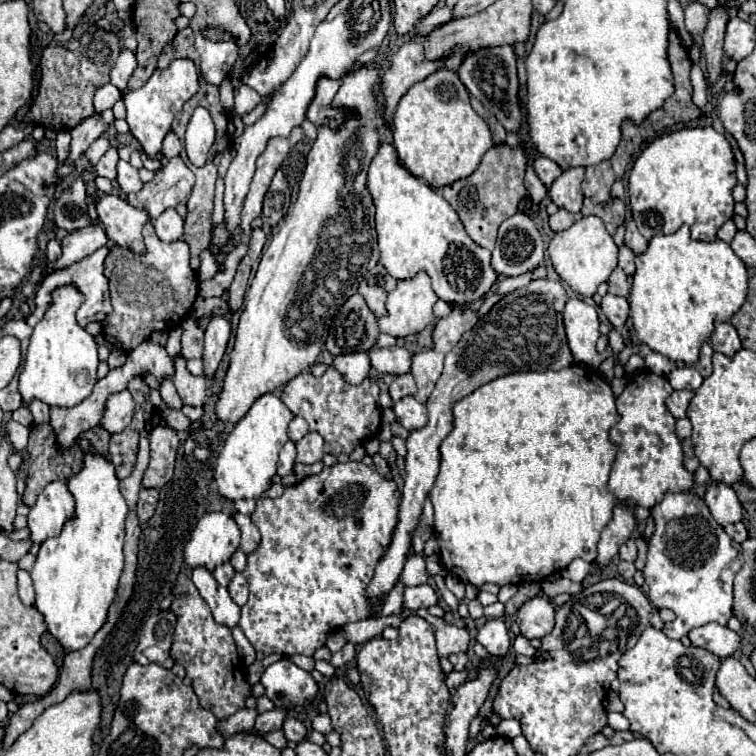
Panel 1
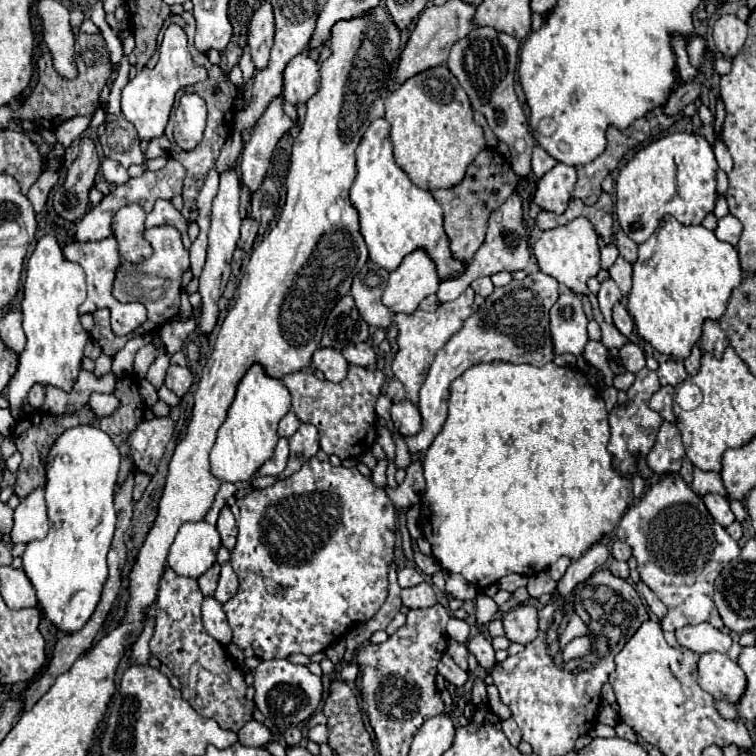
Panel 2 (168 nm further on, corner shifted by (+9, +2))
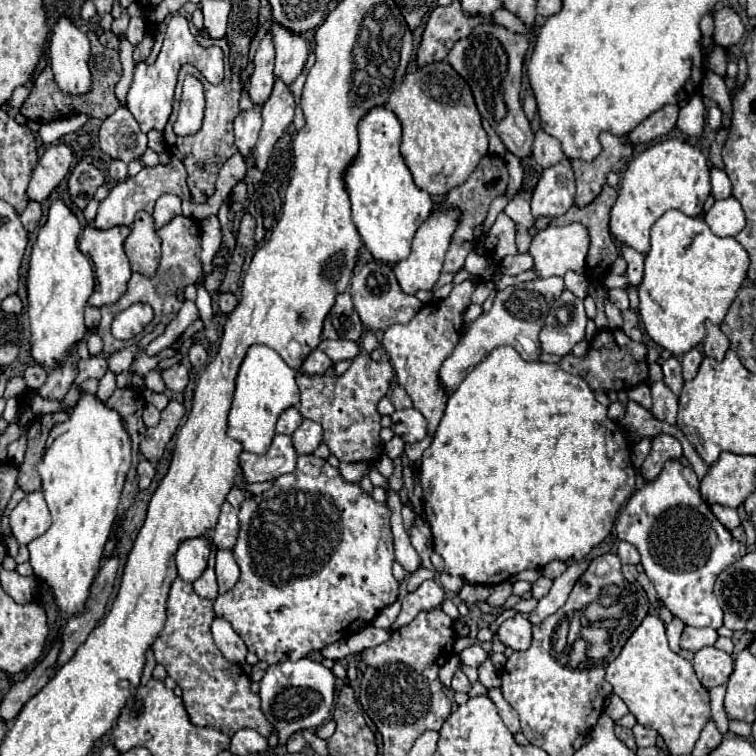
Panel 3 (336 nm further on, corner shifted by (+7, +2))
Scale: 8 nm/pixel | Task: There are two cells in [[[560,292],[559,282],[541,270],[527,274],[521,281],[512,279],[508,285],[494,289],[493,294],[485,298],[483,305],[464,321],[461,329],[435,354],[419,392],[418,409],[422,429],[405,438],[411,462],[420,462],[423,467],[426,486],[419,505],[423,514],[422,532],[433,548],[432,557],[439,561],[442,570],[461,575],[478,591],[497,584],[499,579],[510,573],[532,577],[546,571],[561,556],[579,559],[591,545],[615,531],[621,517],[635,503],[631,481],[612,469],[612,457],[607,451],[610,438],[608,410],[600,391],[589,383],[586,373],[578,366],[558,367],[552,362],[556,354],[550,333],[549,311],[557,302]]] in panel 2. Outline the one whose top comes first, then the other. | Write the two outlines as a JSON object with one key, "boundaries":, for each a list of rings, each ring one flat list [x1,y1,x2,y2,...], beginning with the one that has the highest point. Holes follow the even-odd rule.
{"boundaries":[[[541,270,527,274,521,281,512,279,508,285,497,287,485,298,483,305,464,321,461,329,437,351,419,392,418,409,422,429,405,438,411,462,422,462,427,449,441,433,448,417,448,392,454,379,467,369,481,363,509,363,542,366,555,359,550,333,549,311,561,292,559,282]],[[493,361,473,365,451,382,448,392,448,417,441,433,435,437,433,444,421,462,426,481,424,495,420,502,423,514,423,536,433,548,433,555,441,564,442,570,461,575,477,590,487,589,490,585,497,584,499,579,506,575,519,574,532,577,534,574,546,571,561,556,569,559,579,559,591,545,600,542,600,539,616,530,621,517,629,506,635,503,631,481,619,476,612,469,612,457,607,451,610,438,608,412,605,401,601,398,600,391,595,385,589,383,584,370,578,366,560,366,549,362,542,366,514,365]]]}

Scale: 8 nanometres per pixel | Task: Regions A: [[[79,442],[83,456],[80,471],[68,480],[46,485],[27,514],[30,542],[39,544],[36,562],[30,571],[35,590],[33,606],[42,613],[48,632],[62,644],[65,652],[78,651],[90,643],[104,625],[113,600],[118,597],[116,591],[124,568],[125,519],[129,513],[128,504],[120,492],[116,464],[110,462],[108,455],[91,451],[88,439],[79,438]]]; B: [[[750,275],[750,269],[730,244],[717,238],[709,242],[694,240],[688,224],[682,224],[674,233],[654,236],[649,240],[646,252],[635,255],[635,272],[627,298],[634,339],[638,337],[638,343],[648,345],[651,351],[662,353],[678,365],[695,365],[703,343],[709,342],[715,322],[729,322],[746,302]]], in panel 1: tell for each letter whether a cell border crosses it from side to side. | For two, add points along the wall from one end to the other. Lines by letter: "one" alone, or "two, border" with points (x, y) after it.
A: two, border (67, 480), (67, 490), (73, 498), (73, 515), (56, 536), (46, 538), (39, 544)
B: one

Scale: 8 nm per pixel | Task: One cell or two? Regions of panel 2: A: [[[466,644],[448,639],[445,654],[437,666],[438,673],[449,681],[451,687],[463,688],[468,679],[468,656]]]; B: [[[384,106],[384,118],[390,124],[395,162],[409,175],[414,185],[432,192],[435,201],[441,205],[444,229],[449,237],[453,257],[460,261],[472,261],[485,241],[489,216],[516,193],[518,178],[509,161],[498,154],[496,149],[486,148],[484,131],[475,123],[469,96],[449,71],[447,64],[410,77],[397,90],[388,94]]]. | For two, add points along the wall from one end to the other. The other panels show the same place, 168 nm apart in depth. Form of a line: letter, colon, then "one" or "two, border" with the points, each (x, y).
A: two, border (445, 654), (456, 663), (467, 672)
B: two, border (486, 148), (483, 148), (468, 164), (461, 180), (453, 186), (436, 188), (432, 192)

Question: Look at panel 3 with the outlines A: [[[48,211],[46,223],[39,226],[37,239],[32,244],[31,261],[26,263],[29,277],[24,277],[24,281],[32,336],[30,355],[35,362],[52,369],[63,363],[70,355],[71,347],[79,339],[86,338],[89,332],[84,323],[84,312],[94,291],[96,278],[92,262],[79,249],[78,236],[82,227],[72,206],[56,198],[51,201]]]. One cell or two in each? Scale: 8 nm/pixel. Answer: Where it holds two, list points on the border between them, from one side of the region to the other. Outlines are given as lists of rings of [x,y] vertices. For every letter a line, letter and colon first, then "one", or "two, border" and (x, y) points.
A: one

